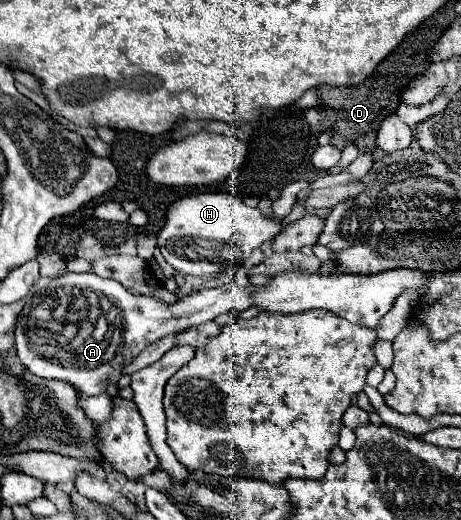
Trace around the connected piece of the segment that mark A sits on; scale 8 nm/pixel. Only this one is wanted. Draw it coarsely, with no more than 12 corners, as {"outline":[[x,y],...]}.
{"outline":[[92,272],[16,322],[32,374],[104,394],[148,344],[258,306],[376,328],[426,272],[280,272],[174,304]]}

